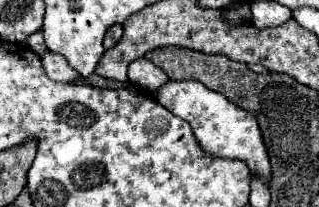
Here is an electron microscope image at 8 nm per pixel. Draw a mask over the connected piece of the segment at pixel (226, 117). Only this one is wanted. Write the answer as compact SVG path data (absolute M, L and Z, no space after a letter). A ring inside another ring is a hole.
M167 81L165 85L157 89L155 97L167 111L185 119L191 125L199 147L207 151L207 155L225 157L225 159L229 157L243 159L247 161L251 171L261 175L261 179L269 181L271 165L269 165L269 157L261 139L261 131L255 117L251 117L247 111L227 101L221 93L209 91L199 81Z

